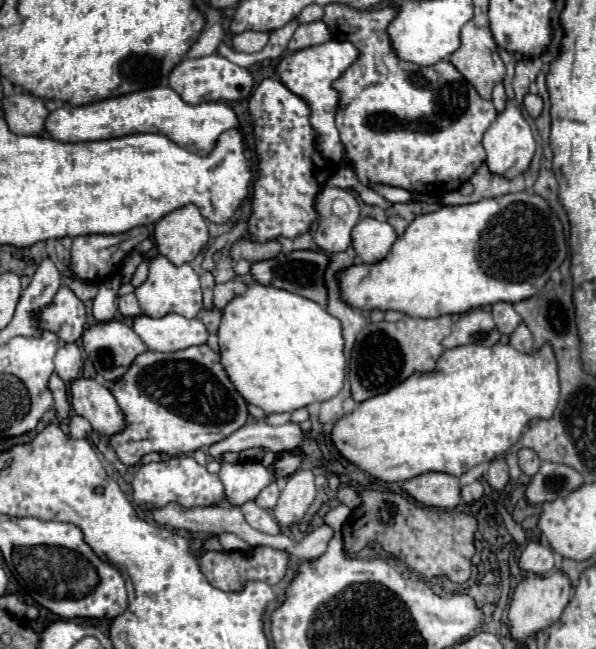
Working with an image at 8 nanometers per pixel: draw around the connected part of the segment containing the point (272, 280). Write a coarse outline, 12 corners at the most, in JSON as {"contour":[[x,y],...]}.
{"contour":[[312,250],[254,262],[258,284],[326,306],[328,254]]}

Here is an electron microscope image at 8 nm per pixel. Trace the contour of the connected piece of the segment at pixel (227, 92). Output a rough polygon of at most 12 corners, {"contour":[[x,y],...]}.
{"contour":[[220,54],[184,58],[168,84],[188,104],[250,96],[254,76]]}

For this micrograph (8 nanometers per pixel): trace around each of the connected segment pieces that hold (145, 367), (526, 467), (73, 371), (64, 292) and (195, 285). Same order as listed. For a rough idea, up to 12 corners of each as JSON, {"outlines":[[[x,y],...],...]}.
{"outlines":[[[208,344],[144,352],[112,394],[128,466],[242,428],[246,400]],[[530,448],[518,450],[520,470],[534,476],[540,468],[540,458]],[[64,344],[56,356],[56,374],[64,382],[80,376],[82,356],[76,344]],[[68,286],[38,314],[38,328],[76,342],[86,306]],[[156,256],[136,288],[150,318],[202,310],[198,274]]]}

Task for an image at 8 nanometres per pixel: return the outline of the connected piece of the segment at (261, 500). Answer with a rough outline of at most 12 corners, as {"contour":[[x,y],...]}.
{"contour":[[270,482],[258,496],[260,508],[274,508],[280,496],[278,482]]}

